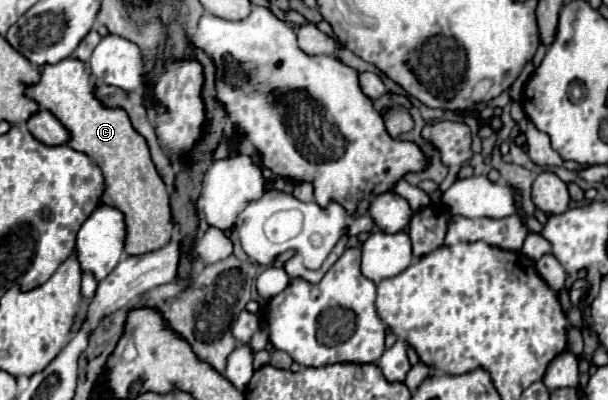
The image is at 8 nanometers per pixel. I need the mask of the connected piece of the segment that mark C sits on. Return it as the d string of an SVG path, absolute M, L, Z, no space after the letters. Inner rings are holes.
M64 58L56 64L44 64L40 66L40 80L30 88L30 96L38 102L40 108L48 108L70 132L68 146L76 148L78 152L84 152L92 156L104 176L106 190L100 196L100 202L112 208L118 208L124 214L126 220L126 252L128 254L144 254L152 252L156 248L162 248L170 242L174 224L170 214L170 194L162 182L162 178L156 172L156 166L150 158L150 150L146 140L136 132L132 126L128 114L124 108L106 108L96 96L94 96L94 84L90 82L90 72L86 70L86 64L76 58Z

